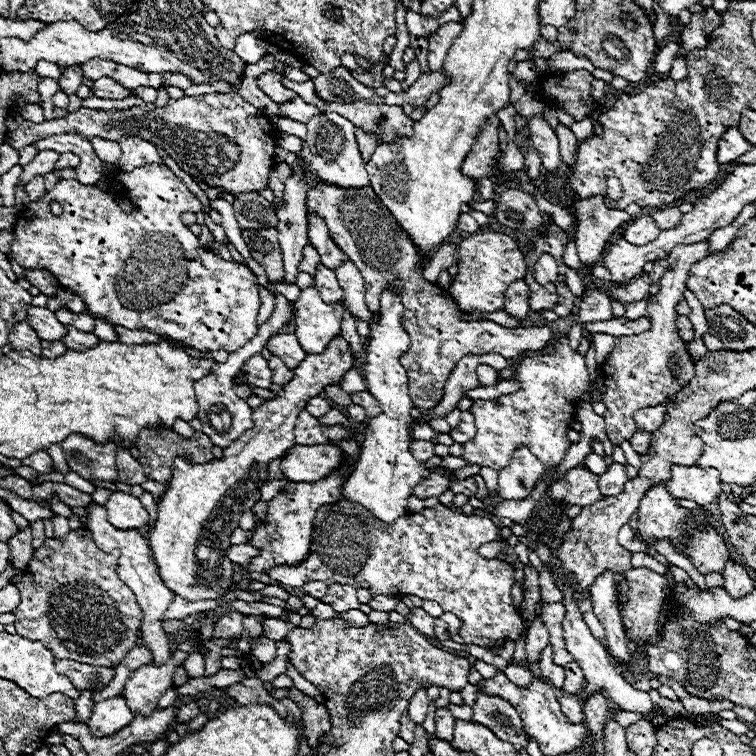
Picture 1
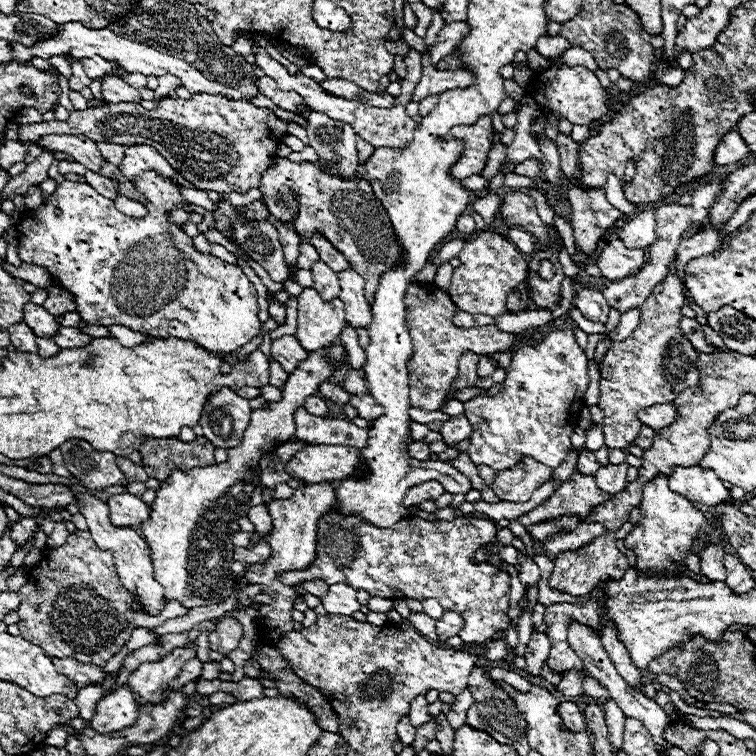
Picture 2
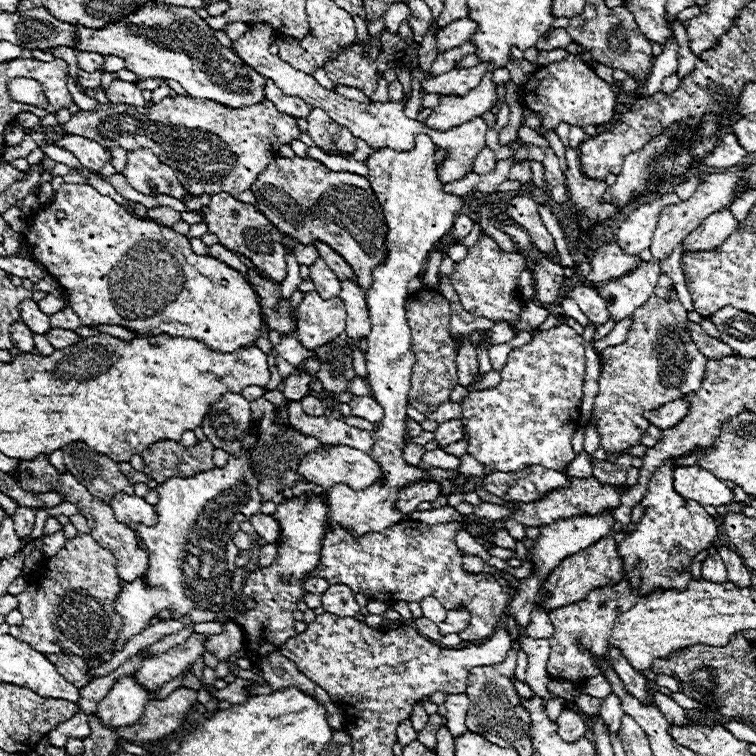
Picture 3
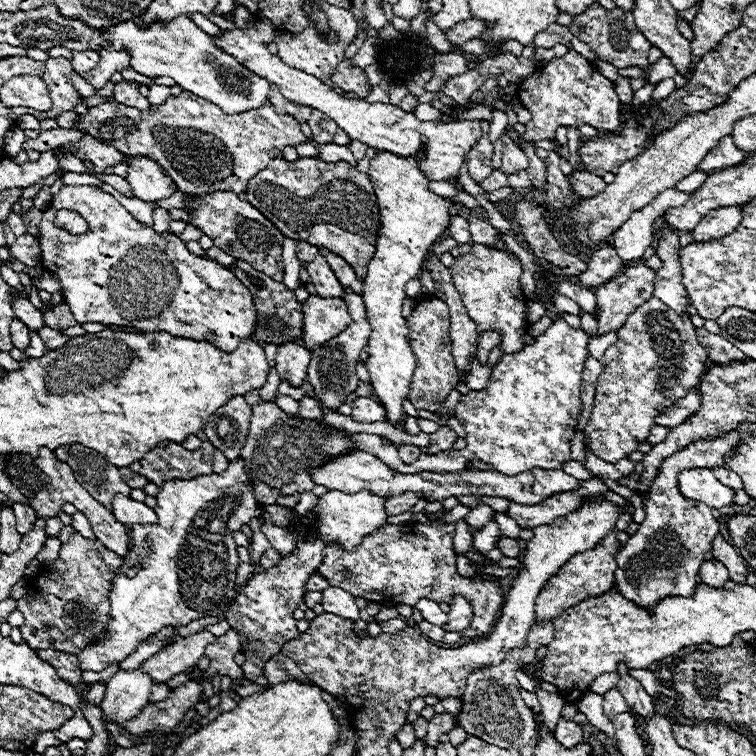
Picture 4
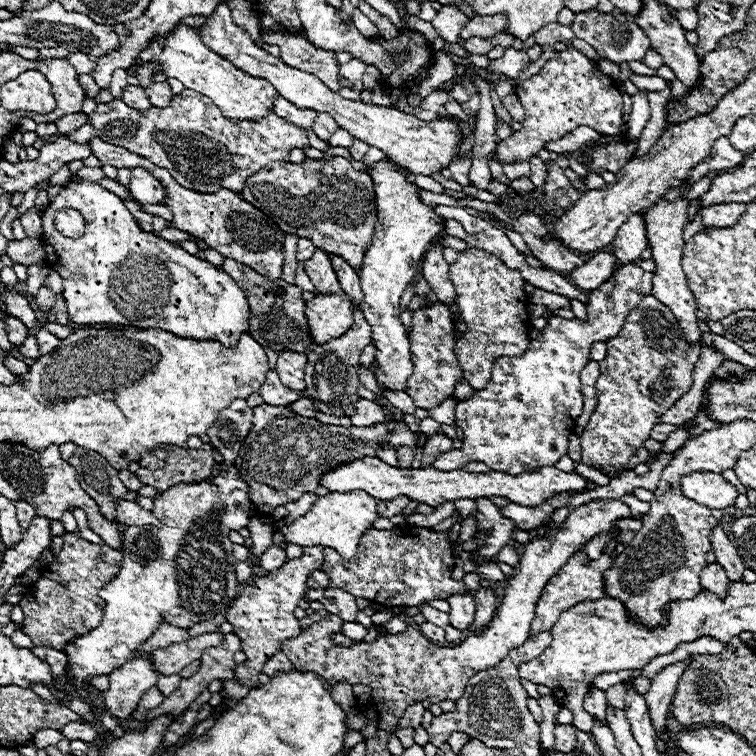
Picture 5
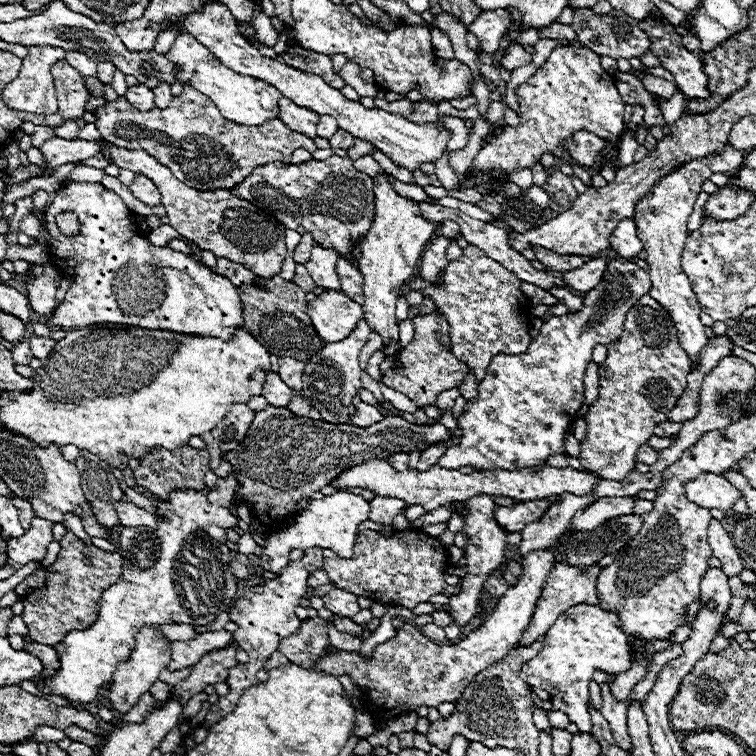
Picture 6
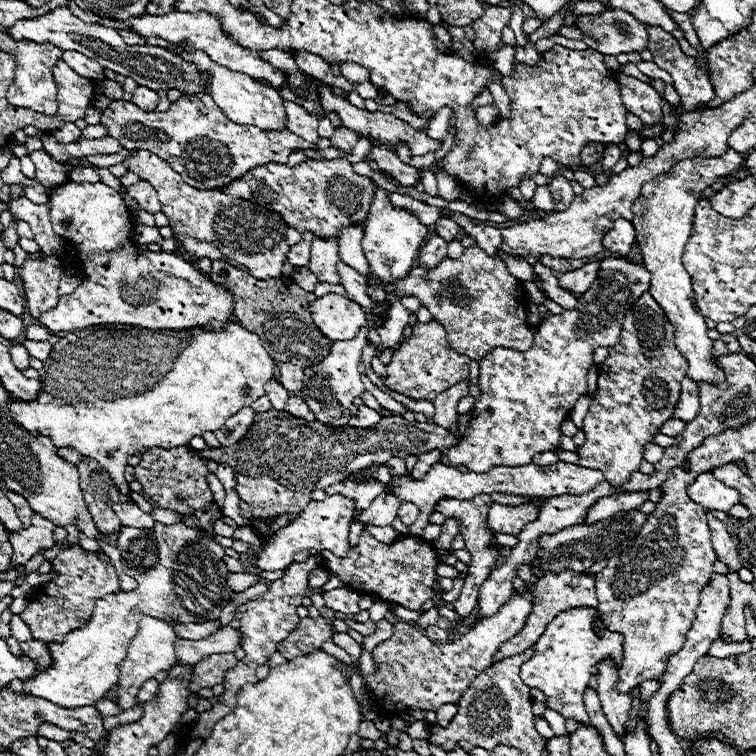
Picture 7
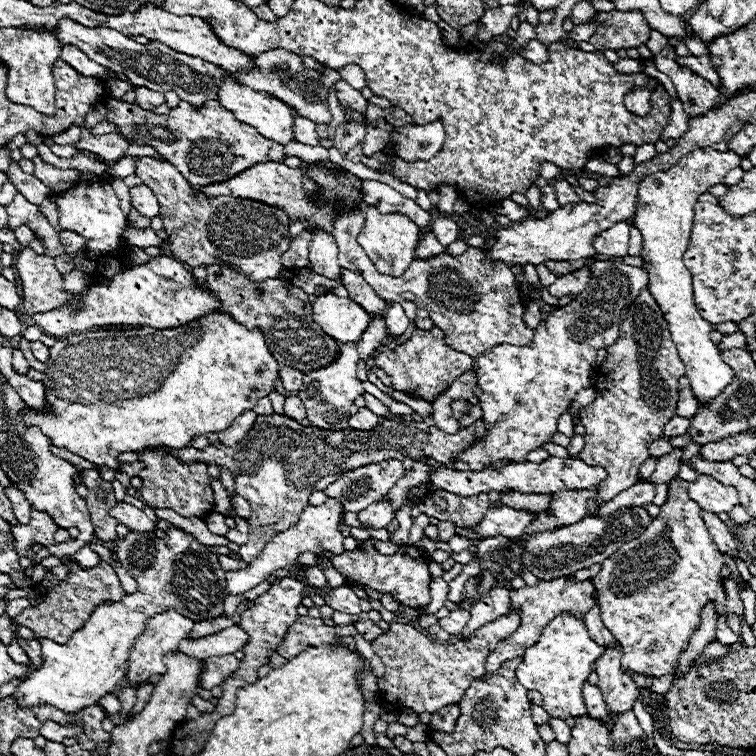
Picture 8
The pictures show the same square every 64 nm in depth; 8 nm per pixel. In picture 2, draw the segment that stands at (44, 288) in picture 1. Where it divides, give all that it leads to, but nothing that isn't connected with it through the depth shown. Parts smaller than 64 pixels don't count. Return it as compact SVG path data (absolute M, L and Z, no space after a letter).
M2 260L2 262L4 262L2 268L4 268L6 272L10 272L10 274L14 274L14 278L20 278L20 280L24 280L24 282L30 282L30 284L34 284L36 288L46 288L50 274L48 274L48 270L46 270L44 266L20 262L20 266L16 268L16 266L8 264L6 260Z

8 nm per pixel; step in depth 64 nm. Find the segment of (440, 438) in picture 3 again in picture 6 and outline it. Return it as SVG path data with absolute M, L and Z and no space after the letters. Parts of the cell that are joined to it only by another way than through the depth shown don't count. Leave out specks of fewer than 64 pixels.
M442 444L430 446L430 450L424 450L424 452L422 452L416 470L418 470L418 472L426 472L430 466L438 464L438 458L440 458L444 452L446 452L446 446L442 446Z

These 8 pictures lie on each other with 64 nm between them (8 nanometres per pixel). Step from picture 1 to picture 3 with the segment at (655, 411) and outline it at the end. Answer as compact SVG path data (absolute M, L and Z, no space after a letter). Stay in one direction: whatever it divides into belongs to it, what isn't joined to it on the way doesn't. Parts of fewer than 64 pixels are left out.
M680 398L676 402L670 402L670 404L658 408L654 414L646 414L646 418L650 420L650 424L658 426L660 430L666 430L666 428L676 426L688 414L688 408L690 408L690 402Z

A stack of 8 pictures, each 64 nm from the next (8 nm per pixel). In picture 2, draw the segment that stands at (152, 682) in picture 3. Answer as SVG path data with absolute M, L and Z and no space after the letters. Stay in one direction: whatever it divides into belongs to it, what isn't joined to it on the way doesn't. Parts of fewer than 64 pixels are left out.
M196 642L184 648L174 648L158 662L140 664L128 678L134 694L138 694L140 704L158 704L168 682L178 676L184 662L196 658Z

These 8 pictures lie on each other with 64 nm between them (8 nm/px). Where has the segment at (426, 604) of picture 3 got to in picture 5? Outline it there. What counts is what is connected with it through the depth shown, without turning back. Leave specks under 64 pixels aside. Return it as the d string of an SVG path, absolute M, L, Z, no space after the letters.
M424 606L424 608L422 608L422 614L424 614L424 618L426 618L428 622L432 622L432 624L436 624L436 626L440 628L446 628L446 626L450 624L450 622L448 622L448 613L434 610L434 608L430 608L430 606Z

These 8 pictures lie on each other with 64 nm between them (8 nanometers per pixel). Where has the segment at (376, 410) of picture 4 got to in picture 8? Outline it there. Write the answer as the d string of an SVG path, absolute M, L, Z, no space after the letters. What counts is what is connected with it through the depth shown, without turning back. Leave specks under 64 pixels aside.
M360 408L354 416L350 416L350 420L348 420L348 424L350 424L350 428L354 428L354 430L372 430L374 426L378 426L380 424L380 416L376 416L376 414L372 414L368 408Z

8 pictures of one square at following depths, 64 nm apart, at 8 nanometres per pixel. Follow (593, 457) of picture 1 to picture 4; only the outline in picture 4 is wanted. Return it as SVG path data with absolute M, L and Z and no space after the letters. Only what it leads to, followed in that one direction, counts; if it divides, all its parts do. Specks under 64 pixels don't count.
M568 460L566 464L562 464L562 470L564 470L566 474L578 478L578 480L586 480L586 478L592 476L592 474L590 474L590 472L580 464L580 462L576 462L576 460Z

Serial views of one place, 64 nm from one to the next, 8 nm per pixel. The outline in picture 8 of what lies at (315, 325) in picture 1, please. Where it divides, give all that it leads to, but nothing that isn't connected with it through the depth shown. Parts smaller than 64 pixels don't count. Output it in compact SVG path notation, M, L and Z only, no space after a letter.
M336 294L318 296L312 312L314 322L338 342L356 342L370 322L370 314L360 304Z

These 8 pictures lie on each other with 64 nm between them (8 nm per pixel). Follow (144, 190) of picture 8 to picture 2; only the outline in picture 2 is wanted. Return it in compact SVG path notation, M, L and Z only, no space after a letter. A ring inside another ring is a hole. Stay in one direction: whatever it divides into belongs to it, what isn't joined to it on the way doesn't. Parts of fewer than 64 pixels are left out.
M126 146L124 148L124 162L120 166L120 172L128 180L134 180L138 174L142 174L146 170L154 170L162 178L170 178L176 186L180 186L172 166L156 150L152 150L150 146ZM180 186L180 194L182 194L182 198L184 198L186 202L190 202L190 204L202 206L202 208L206 208L206 210L214 210L214 202L208 200L208 196L206 196L204 190L192 190L192 188L188 190L188 188Z

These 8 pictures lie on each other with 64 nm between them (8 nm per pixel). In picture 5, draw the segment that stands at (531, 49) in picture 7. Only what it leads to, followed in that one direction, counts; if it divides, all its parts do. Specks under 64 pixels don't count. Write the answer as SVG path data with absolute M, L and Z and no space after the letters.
M514 46L506 48L506 54L502 58L496 58L490 62L488 72L490 74L506 74L508 78L516 78L516 74L522 70L522 66L528 66L530 58L524 50L516 50Z

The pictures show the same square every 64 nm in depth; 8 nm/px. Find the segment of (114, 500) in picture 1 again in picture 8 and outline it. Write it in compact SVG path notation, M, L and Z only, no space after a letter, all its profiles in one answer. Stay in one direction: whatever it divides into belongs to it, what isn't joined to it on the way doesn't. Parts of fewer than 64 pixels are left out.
M118 502L112 510L110 510L110 514L120 522L120 524L124 524L128 530L132 530L132 532L152 532L156 526L154 526L154 522L140 510L140 508L136 508L136 506L132 506L132 504L126 504L126 502Z

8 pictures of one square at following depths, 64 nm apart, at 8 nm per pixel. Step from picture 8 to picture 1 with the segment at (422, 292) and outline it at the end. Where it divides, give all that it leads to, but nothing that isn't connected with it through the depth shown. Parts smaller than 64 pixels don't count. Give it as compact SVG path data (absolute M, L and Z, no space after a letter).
M474 232L458 244L458 274L447 292L462 312L496 312L504 310L504 292L516 280L526 276L524 254L516 240L500 232Z

